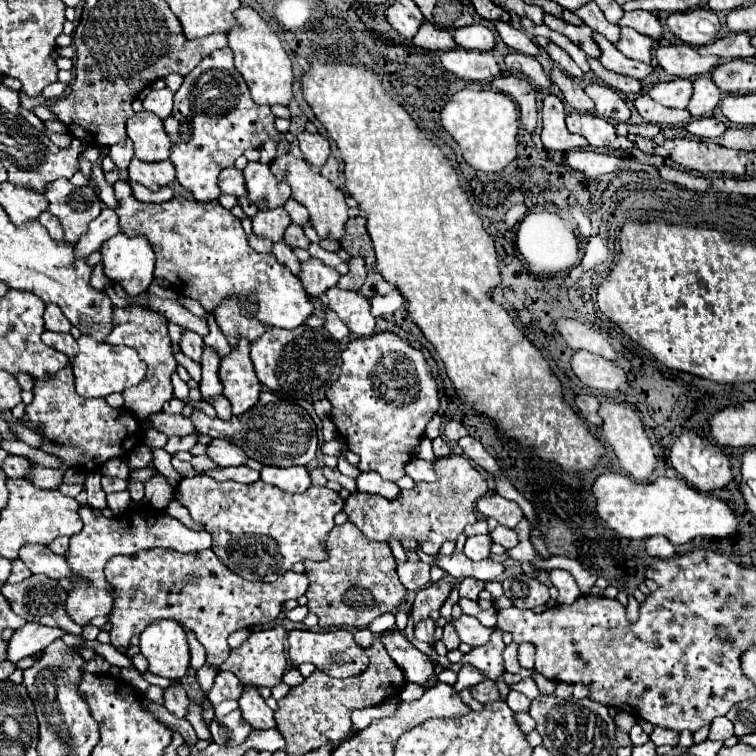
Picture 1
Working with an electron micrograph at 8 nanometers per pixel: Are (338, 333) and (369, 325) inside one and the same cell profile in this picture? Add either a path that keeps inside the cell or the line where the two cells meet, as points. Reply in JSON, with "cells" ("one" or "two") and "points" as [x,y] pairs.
{"cells":"two","points":[[323,303],[337,313],[339,319],[349,328],[351,336]]}

